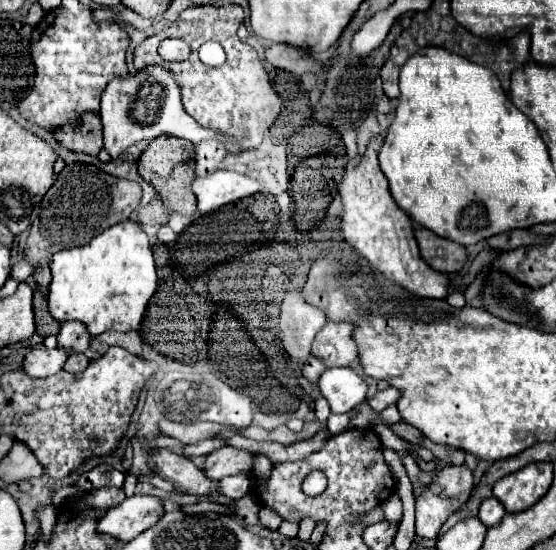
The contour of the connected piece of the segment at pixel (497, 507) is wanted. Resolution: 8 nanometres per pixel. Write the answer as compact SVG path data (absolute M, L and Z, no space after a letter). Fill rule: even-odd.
M489 498L489 500L485 500L485 504L479 508L479 520L487 526L487 528L491 528L491 526L495 526L495 524L499 524L499 520L505 516L505 508L503 508L503 504L497 500L497 498Z

